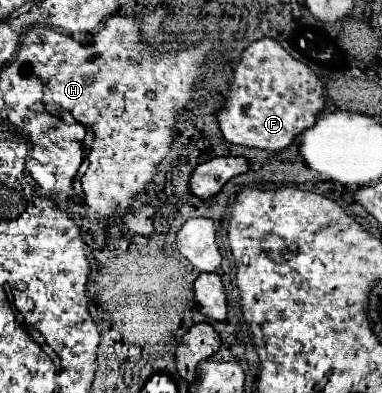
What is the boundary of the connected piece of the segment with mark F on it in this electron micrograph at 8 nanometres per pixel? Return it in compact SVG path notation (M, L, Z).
M263 37L255 43L251 43L243 55L239 65L235 67L235 75L231 81L231 89L227 93L227 103L219 111L219 127L223 137L229 143L245 145L245 147L257 147L265 151L283 151L287 149L297 135L301 135L305 129L313 127L317 121L317 115L325 109L325 93L323 83L315 75L313 69L309 69L305 63L293 59L277 39Z

